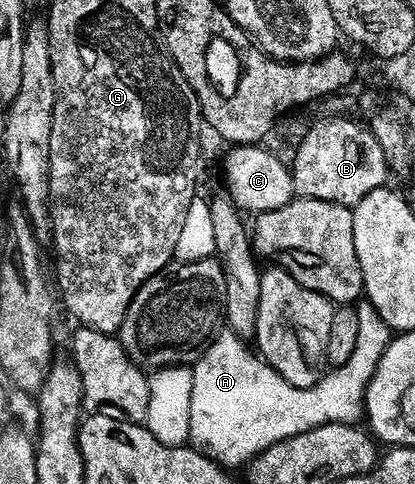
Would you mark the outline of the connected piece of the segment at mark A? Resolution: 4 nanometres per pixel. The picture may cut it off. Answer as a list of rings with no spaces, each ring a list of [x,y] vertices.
[[[370,304],[358,307],[360,331],[356,352],[347,366],[338,369],[336,378],[324,377],[312,390],[298,390],[290,386],[279,373],[263,361],[262,357],[247,351],[244,339],[234,336],[220,336],[213,343],[206,357],[194,367],[195,383],[193,384],[193,408],[191,409],[190,445],[206,454],[210,461],[224,468],[243,466],[250,458],[271,450],[274,446],[282,447],[292,440],[318,430],[321,426],[352,426],[365,414],[367,386],[375,379],[379,365],[393,341],[393,331],[381,320],[381,316]]]

